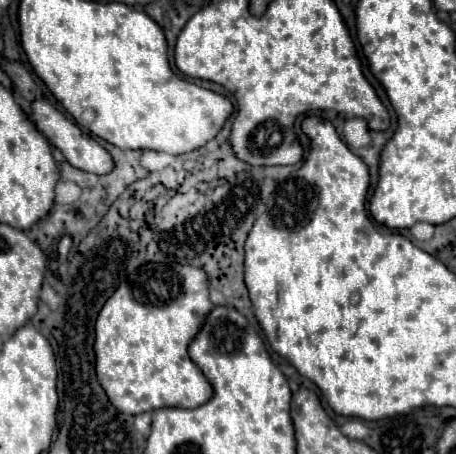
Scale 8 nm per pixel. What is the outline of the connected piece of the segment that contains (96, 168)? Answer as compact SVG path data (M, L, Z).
M35 98L29 106L29 114L27 118L31 120L31 124L55 146L63 152L63 156L67 158L67 162L75 168L81 168L85 172L93 172L93 174L107 174L111 168L113 168L113 160L109 156L109 152L99 146L85 130L81 130L73 120L65 118L55 106L51 106L47 100L41 100L41 98Z

